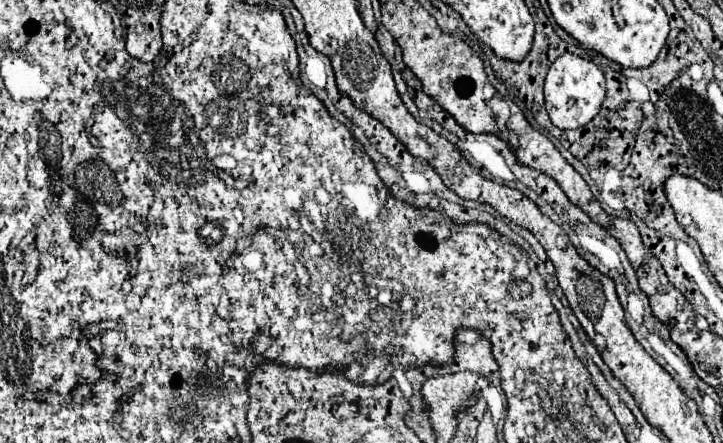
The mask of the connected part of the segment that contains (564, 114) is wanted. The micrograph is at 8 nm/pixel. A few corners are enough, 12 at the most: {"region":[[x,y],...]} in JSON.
{"region":[[562,54],[546,76],[546,110],[560,130],[590,122],[602,70]]}

